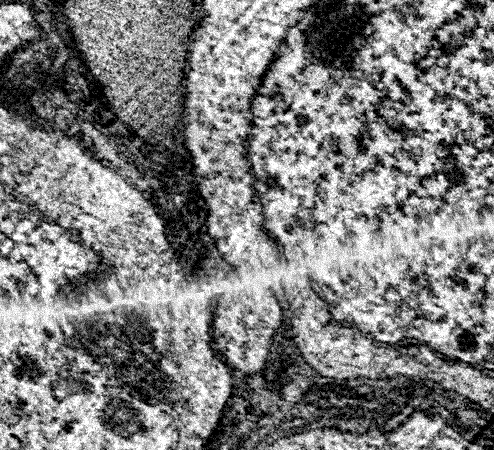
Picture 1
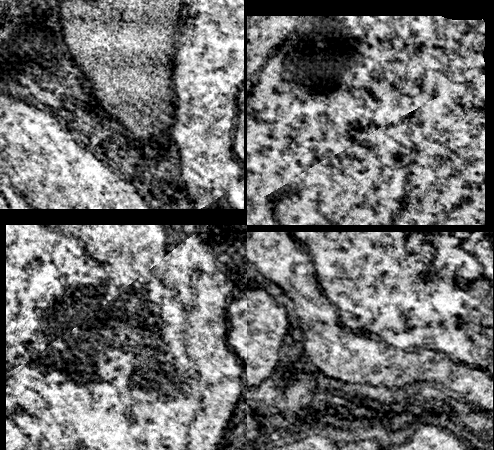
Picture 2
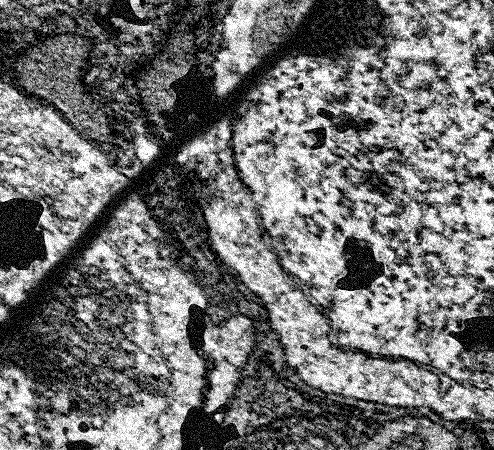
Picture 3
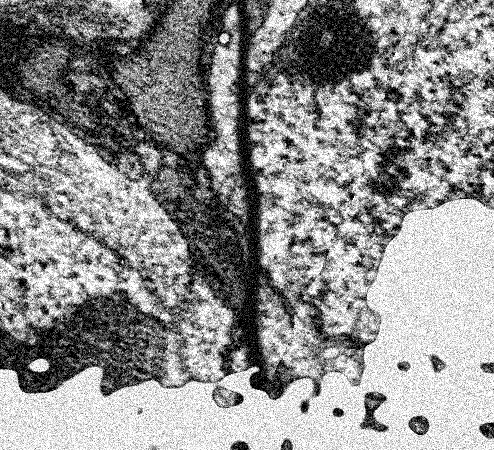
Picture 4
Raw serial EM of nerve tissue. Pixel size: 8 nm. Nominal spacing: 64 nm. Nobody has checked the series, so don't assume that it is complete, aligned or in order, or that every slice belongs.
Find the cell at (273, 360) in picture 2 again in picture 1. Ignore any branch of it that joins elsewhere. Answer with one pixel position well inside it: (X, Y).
(245, 322)

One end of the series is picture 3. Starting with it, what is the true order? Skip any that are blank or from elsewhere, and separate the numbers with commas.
3, 4, 2, 1

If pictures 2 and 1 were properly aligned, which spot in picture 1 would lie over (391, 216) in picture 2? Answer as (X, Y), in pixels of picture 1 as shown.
(376, 212)

